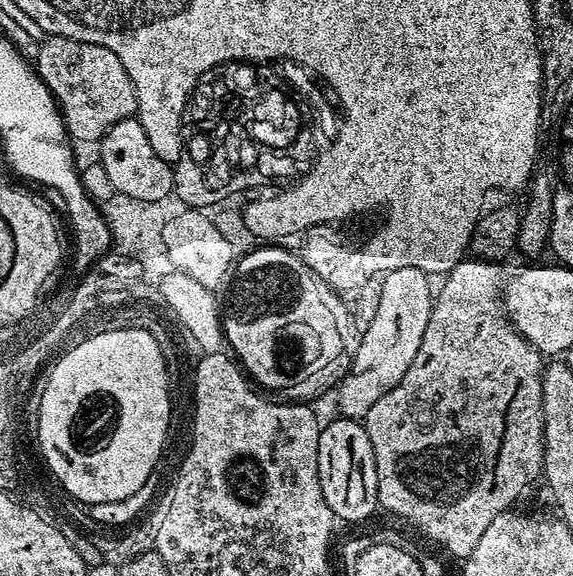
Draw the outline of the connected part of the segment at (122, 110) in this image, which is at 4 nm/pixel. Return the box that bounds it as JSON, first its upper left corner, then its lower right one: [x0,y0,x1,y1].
[35,36,137,142]

